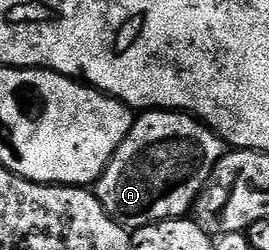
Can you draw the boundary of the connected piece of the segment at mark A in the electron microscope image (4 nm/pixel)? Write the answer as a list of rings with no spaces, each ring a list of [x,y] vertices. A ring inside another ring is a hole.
[[[147,110],[133,119],[131,132],[95,183],[97,199],[120,226],[132,232],[153,222],[186,217],[209,182],[227,143],[192,114]]]

